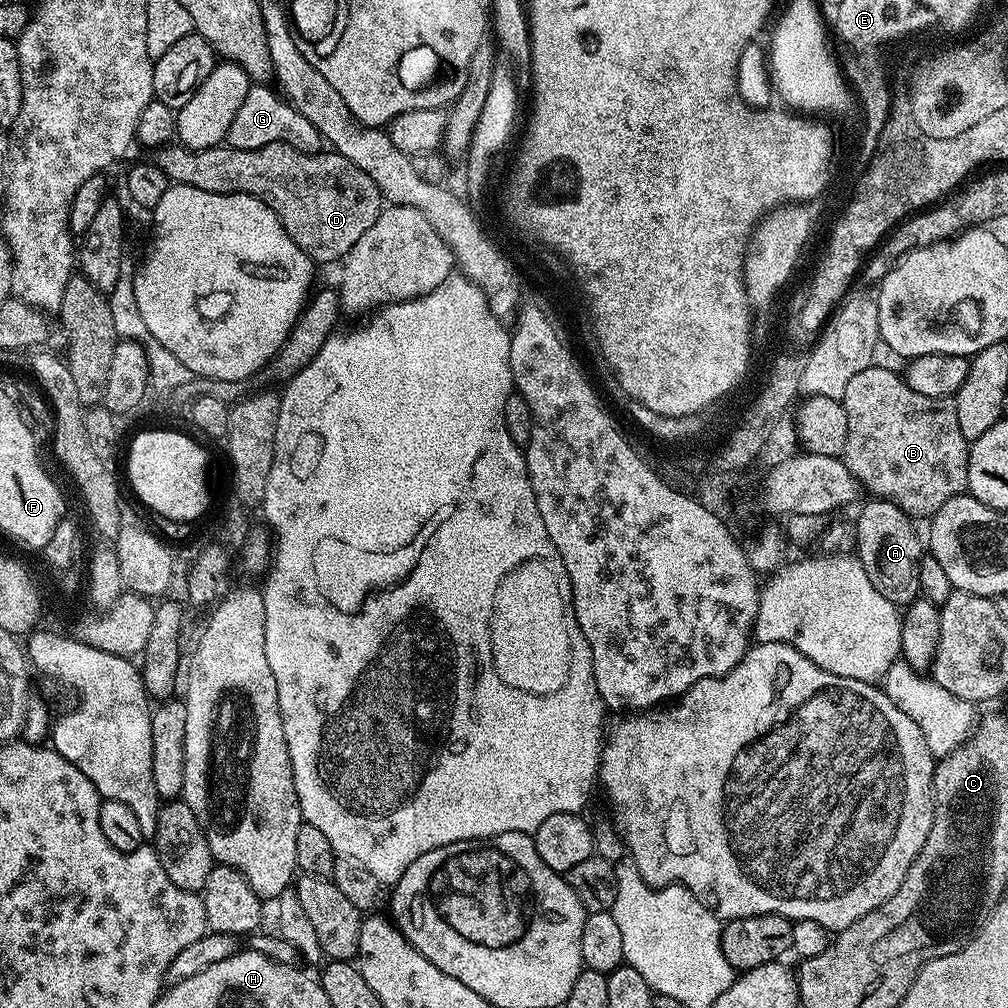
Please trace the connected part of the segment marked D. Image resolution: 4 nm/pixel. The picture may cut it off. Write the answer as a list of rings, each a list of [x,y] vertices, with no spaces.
[[[179,142],[166,144],[155,149],[154,162],[168,176],[172,184],[194,186],[198,190],[210,190],[210,194],[234,194],[241,192],[247,196],[256,196],[282,222],[286,234],[317,265],[328,264],[331,260],[343,261],[348,251],[374,226],[386,201],[381,196],[378,186],[370,178],[370,174],[362,174],[354,162],[335,150],[321,150],[314,154],[306,154],[302,150],[294,150],[294,146],[286,146],[282,142],[274,142],[270,146],[262,146],[258,150],[238,150],[227,146],[203,148],[194,151]]]

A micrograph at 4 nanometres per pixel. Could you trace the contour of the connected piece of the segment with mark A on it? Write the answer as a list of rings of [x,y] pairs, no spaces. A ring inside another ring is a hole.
[[[872,498],[869,501],[861,508],[856,518],[855,553],[870,582],[874,582],[874,590],[878,590],[878,594],[882,594],[882,598],[892,604],[907,606],[920,596],[918,566],[922,555],[921,537],[919,540],[908,514],[891,500]]]

